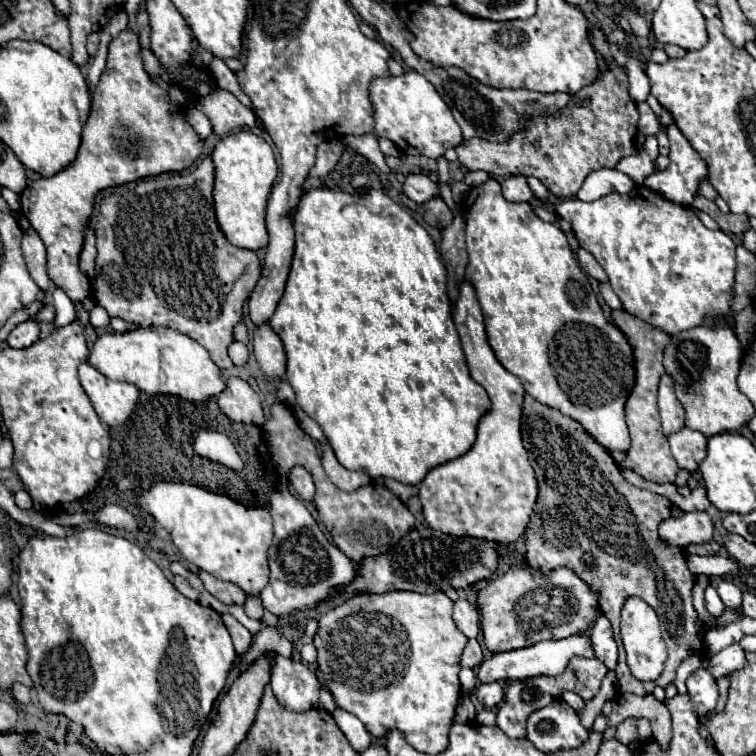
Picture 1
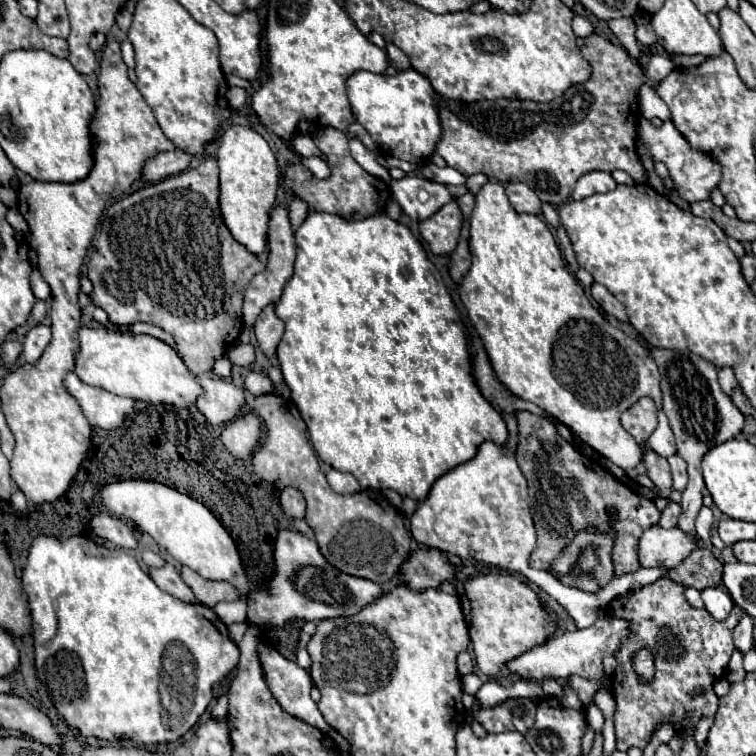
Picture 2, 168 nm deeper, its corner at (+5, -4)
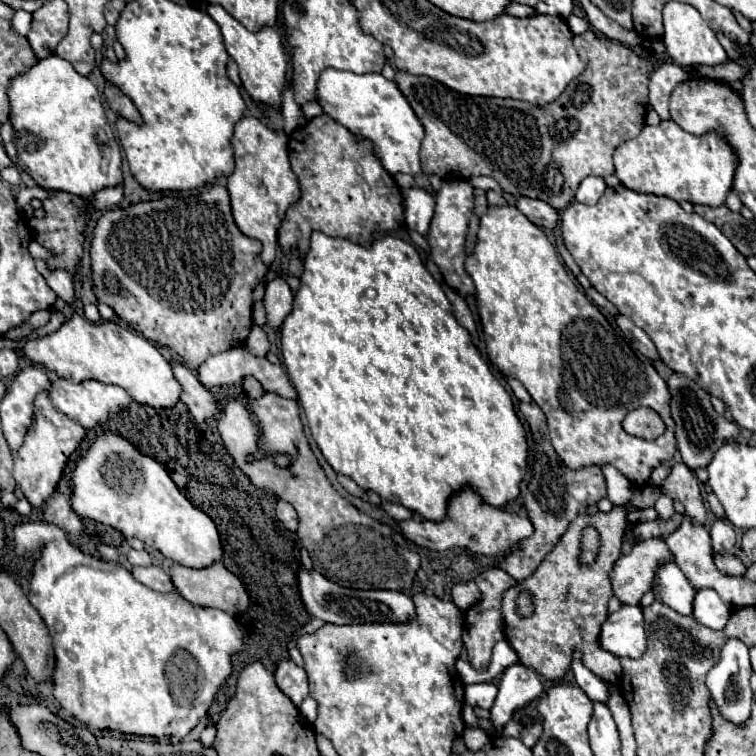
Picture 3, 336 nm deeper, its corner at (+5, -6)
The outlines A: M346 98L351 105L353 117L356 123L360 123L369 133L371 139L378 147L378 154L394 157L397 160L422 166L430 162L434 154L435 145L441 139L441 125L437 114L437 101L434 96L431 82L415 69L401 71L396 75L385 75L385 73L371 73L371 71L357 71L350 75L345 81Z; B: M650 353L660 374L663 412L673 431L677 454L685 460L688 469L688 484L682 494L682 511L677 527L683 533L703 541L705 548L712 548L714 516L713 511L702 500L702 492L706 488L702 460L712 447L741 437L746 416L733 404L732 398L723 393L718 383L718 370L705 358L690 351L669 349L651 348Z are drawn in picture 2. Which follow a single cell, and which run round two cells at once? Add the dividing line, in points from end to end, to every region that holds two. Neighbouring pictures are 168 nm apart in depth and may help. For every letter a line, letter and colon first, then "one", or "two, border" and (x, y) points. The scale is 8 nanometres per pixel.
A: one
B: two, border (703, 503), (694, 519), (694, 531), (697, 538)

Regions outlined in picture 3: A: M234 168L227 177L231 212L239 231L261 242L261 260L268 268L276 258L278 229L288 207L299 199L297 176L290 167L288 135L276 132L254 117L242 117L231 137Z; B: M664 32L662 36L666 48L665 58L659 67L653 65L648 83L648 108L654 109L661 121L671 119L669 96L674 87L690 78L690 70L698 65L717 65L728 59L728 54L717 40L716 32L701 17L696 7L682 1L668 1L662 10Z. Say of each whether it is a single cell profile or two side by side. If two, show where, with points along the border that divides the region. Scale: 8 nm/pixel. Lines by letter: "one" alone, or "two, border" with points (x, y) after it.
A: one
B: two, border (664, 58), (671, 59), (690, 69)

